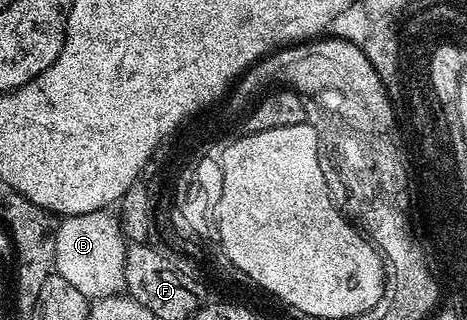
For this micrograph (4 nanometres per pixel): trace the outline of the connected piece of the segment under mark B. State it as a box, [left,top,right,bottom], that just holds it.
[54,210,128,301]

